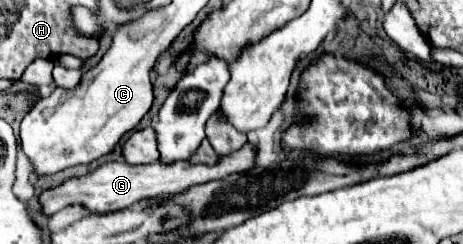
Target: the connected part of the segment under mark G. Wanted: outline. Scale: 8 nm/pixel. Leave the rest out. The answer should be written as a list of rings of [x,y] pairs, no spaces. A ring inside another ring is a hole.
[[[245,143],[241,151],[219,157],[219,161],[215,165],[205,165],[205,163],[189,163],[189,161],[175,161],[173,165],[161,165],[151,163],[151,165],[129,165],[129,163],[107,163],[103,167],[99,167],[97,171],[85,175],[85,177],[77,177],[77,179],[69,179],[59,187],[47,189],[41,195],[41,205],[43,205],[43,213],[45,215],[53,215],[69,205],[83,205],[93,213],[111,213],[111,211],[121,211],[125,207],[133,207],[135,203],[149,199],[149,197],[161,197],[161,195],[177,195],[183,193],[185,189],[193,187],[193,185],[201,185],[207,181],[215,181],[233,173],[241,173],[247,169],[253,169],[255,165],[255,157],[257,151],[251,143]]]

